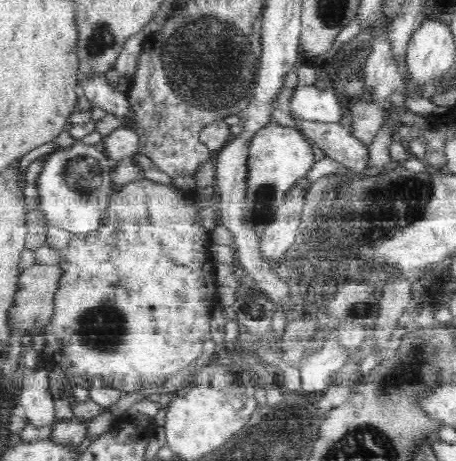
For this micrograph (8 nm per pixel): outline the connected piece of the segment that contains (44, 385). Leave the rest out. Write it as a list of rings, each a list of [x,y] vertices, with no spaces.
[[[44,371],[28,373],[24,377],[24,387],[20,391],[20,405],[24,409],[24,417],[30,426],[51,426],[58,421],[54,416],[52,395],[48,389],[48,379]]]

